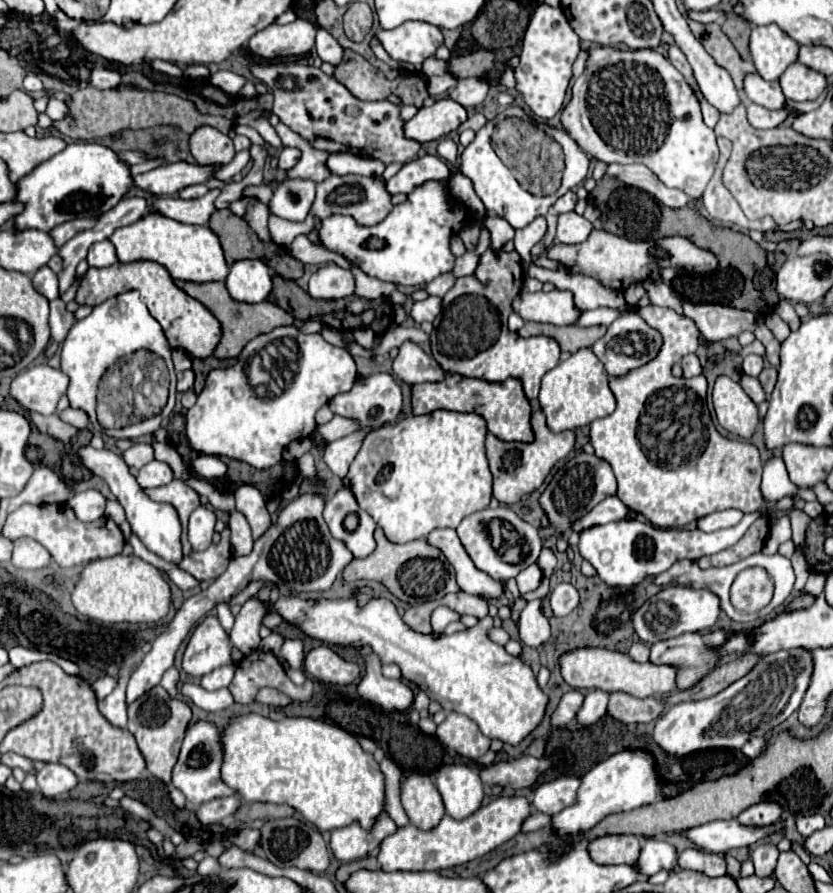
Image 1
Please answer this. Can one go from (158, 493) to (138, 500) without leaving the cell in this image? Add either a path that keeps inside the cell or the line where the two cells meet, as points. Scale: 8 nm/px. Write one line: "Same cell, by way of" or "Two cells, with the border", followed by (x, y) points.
Two cells, with the border (143, 488), (144, 493), (152, 501), (170, 503), (178, 512), (182, 524), (181, 542), (183, 556)

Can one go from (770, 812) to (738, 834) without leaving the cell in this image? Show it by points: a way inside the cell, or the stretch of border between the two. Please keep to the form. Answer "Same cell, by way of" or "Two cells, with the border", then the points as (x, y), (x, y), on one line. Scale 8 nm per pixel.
Two cells, with the border (736, 818), (742, 825), (745, 825), (746, 827), (757, 828), (769, 827), (771, 824), (777, 823), (779, 820), (781, 820)

